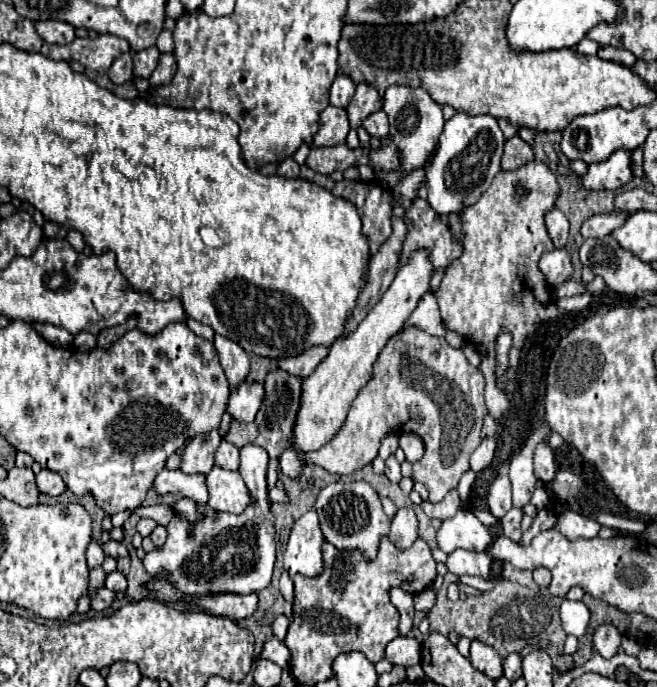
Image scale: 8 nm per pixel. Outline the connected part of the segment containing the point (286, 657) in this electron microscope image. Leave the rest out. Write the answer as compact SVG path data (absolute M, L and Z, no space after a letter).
M272 636L272 638L262 646L260 658L272 660L272 662L276 662L278 666L288 668L288 664L290 664L290 650L288 650L288 646L286 646L284 642L280 642L276 636Z

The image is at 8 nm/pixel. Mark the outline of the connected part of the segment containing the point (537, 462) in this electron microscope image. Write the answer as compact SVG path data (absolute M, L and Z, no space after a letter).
M540 442L534 450L534 474L542 482L550 482L556 474L556 464L554 464L554 454L550 444Z

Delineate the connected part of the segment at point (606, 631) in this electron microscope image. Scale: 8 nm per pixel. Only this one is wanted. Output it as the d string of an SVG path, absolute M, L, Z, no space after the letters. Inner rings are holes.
M600 624L592 636L592 650L598 652L602 658L612 658L620 648L620 640L622 634L618 632L616 626Z

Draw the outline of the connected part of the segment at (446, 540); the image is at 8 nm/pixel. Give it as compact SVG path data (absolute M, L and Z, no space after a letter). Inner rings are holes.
M460 508L456 516L442 522L440 530L436 532L436 542L446 554L454 552L456 548L484 552L492 542L492 534L470 510Z

